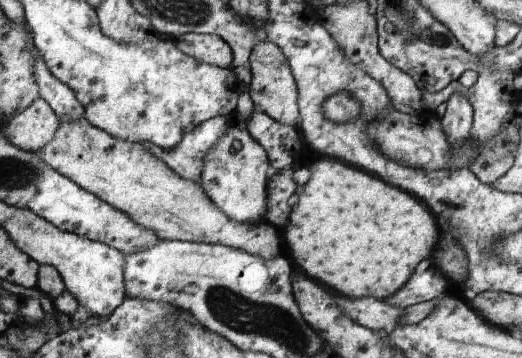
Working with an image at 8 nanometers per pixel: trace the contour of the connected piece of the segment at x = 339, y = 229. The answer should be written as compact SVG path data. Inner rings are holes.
M322 157L309 170L313 180L309 180L307 186L299 192L299 198L294 198L289 224L283 230L285 244L292 252L292 262L298 263L299 268L303 268L310 279L335 294L351 299L387 299L409 280L417 264L421 260L430 259L433 250L437 248L441 228L434 215L425 204L399 190L398 186L389 186L381 177L361 172L361 169L343 161Z

